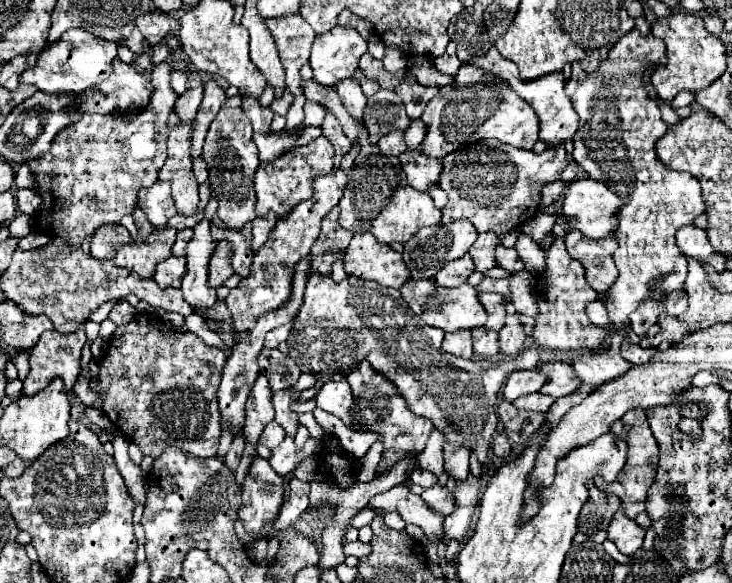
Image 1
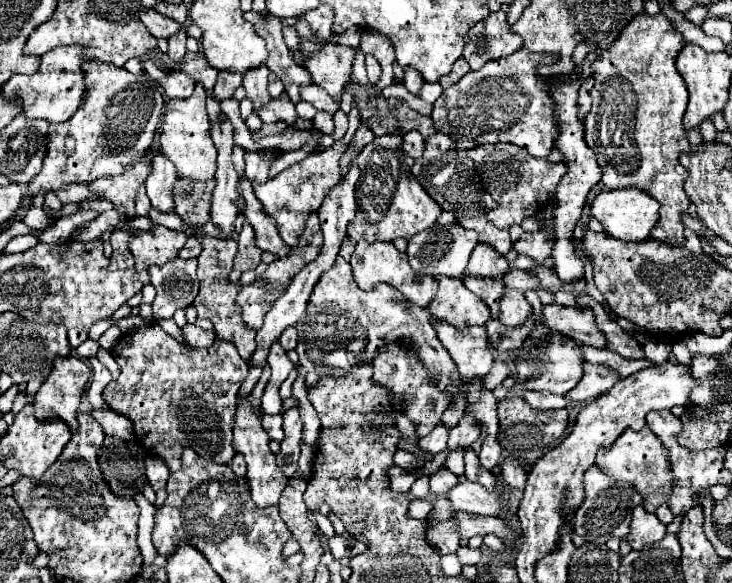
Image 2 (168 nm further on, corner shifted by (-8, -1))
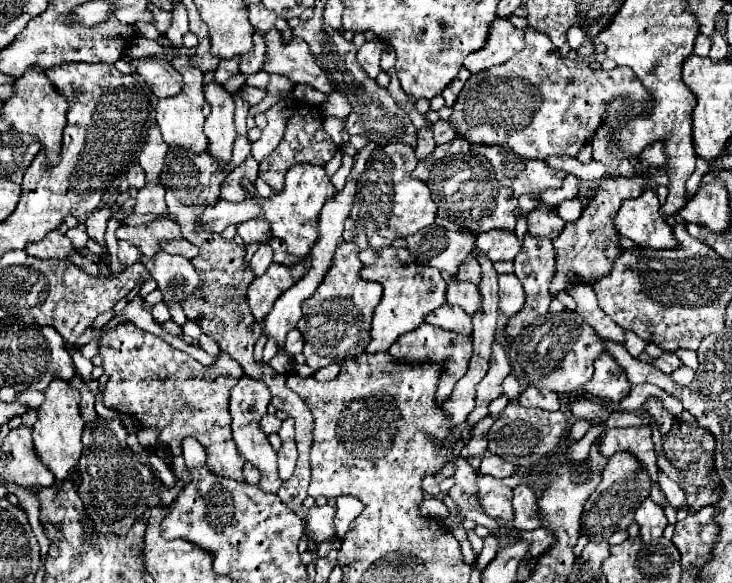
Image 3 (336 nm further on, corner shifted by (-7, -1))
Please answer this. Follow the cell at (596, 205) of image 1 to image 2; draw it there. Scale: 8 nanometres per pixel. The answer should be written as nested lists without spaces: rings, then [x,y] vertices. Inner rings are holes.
[[[624,188],[624,190],[600,192],[590,206],[590,214],[604,226],[604,230],[610,236],[630,242],[642,242],[658,222],[658,208],[660,204],[654,198],[650,198],[646,192],[640,192],[636,188]]]

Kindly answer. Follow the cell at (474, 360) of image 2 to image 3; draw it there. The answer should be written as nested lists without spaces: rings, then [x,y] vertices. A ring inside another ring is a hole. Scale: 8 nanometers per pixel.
[[[443,304],[437,310],[433,310],[431,314],[427,314],[425,322],[441,326],[441,328],[451,330],[451,332],[461,332],[461,334],[473,332],[473,328],[471,328],[471,316],[461,306]]]

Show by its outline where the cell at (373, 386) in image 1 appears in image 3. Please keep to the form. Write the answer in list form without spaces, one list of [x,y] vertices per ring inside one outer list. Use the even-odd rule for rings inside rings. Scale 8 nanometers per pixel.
[[[421,324],[419,328],[415,328],[413,332],[403,334],[391,348],[389,354],[397,360],[405,360],[405,362],[425,362],[425,360],[439,360],[441,364],[445,364],[445,372],[441,374],[439,380],[439,390],[437,390],[437,400],[445,402],[445,398],[449,398],[449,394],[453,392],[453,386],[457,384],[457,380],[467,372],[469,360],[473,356],[473,338],[471,336],[461,336],[457,332],[449,332],[431,324]]]

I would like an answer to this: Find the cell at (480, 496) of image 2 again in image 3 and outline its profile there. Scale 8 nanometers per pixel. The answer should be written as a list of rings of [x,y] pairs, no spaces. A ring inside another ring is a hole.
[[[479,476],[477,480],[477,492],[479,492],[479,502],[483,510],[497,520],[511,522],[513,520],[513,490],[507,488],[499,478],[493,476]]]

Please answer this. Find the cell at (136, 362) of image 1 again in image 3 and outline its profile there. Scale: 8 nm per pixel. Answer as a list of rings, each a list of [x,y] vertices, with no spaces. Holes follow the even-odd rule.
[[[123,322],[115,326],[113,330],[107,330],[103,338],[99,340],[99,354],[103,358],[103,370],[107,376],[105,392],[103,392],[103,404],[105,408],[113,412],[129,412],[133,414],[141,426],[155,426],[159,428],[159,440],[169,446],[171,458],[173,458],[173,474],[175,478],[187,480],[189,470],[185,466],[183,454],[181,454],[181,442],[187,436],[195,436],[207,450],[207,468],[217,474],[231,480],[243,482],[243,464],[245,458],[239,456],[233,438],[231,438],[231,414],[229,414],[229,392],[237,384],[237,380],[243,376],[243,368],[231,360],[225,352],[217,356],[215,366],[201,366],[197,360],[193,360],[189,354],[175,350],[165,340],[161,340],[155,334],[149,334],[141,328],[137,328],[133,322]]]

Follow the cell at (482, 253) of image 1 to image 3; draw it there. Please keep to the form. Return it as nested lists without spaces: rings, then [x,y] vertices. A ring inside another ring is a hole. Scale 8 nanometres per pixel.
[[[459,138],[449,144],[437,146],[433,154],[429,154],[425,160],[417,164],[413,176],[429,186],[433,200],[437,204],[439,218],[459,222],[475,234],[489,232],[493,228],[515,228],[517,218],[513,210],[517,208],[517,198],[509,196],[509,188],[497,182],[495,166],[483,154],[475,154],[471,150],[469,140]]]

